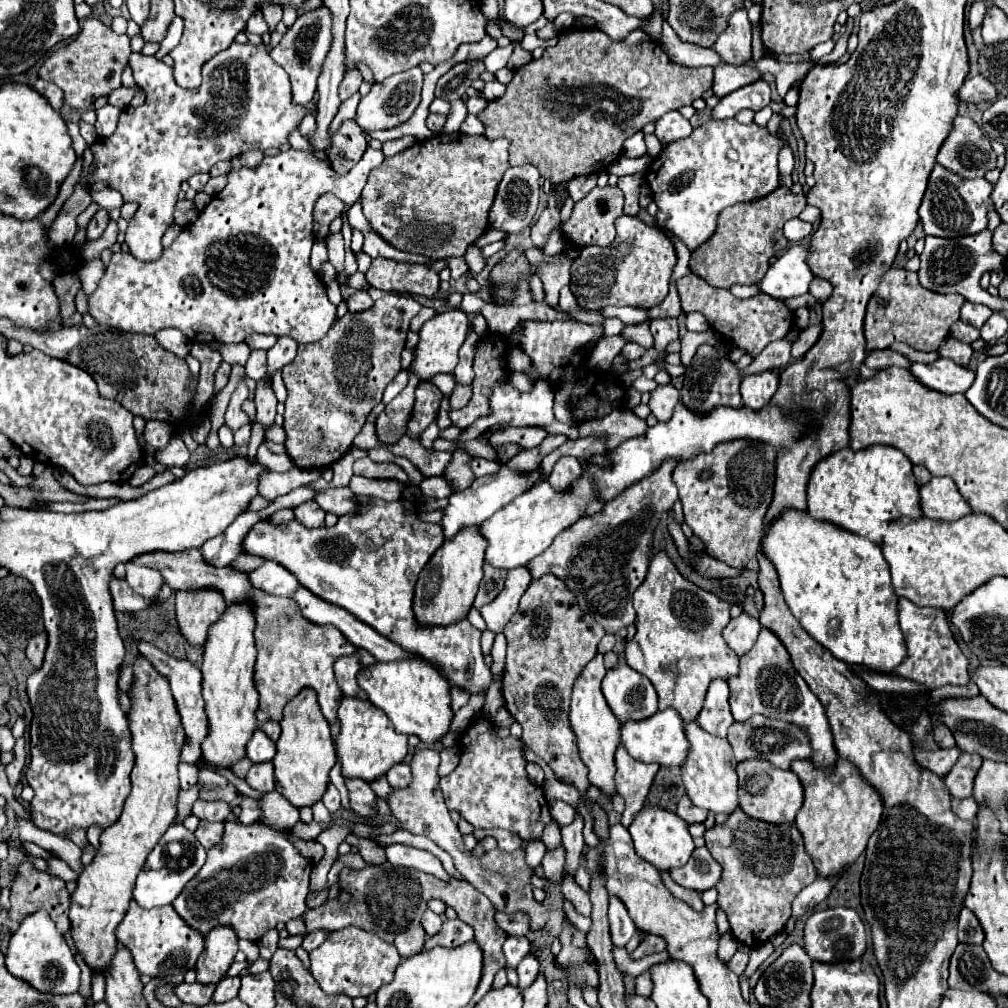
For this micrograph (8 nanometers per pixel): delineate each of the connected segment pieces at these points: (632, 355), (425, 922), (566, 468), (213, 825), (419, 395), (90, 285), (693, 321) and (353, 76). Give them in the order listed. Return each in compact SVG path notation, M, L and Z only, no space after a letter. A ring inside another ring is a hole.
M626 342L626 346L622 348L622 352L620 352L620 356L624 358L624 360L636 360L636 358L640 358L644 354L644 348L640 346L640 344L636 344L636 342Z
M426 910L426 912L422 914L422 926L424 926L424 930L426 930L428 936L434 936L434 934L440 932L442 918L440 918L438 914L434 914L432 910Z
M562 456L556 466L552 468L548 482L556 488L556 490L566 490L570 486L572 480L576 480L582 474L582 466L580 460L574 456Z
M200 820L198 830L194 834L196 834L198 842L204 848L212 848L212 846L216 846L216 842L220 842L220 838L224 834L224 824L222 822L204 822L204 820Z
M418 384L416 388L416 402L410 414L410 420L406 424L406 436L412 440L420 440L422 432L436 420L442 392L434 384Z
M101 259L96 260L84 260L82 262L82 270L78 270L78 278L82 280L82 286L84 286L84 294L90 296L96 288L98 288L98 282L100 278L104 276L104 264Z
M690 312L686 314L686 328L692 332L702 332L708 330L708 320L700 312Z
M350 70L348 74L344 74L344 80L340 84L340 100L344 102L352 94L356 94L358 88L360 88L360 84L362 84L362 74L358 70Z

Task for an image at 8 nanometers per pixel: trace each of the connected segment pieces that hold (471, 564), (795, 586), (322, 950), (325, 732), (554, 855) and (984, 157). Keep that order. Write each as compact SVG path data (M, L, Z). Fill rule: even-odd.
M464 526L452 542L444 542L430 562L420 572L416 582L416 596L414 596L414 614L420 624L454 624L460 618L468 616L472 608L474 596L478 592L478 584L482 580L482 566L484 566L484 550L488 542L476 534L476 526Z
M784 510L766 524L760 550L774 564L784 598L802 628L848 664L864 664L878 672L892 672L906 656L898 626L898 596L890 584L890 570L878 544L816 520L808 510Z
M354 926L336 930L322 946L310 952L310 970L322 990L328 994L348 994L350 998L368 996L382 984L392 982L398 964L400 954L392 944L382 942L376 934L364 932Z
M302 690L288 706L284 706L284 718L280 720L282 734L276 742L274 756L274 778L282 788L282 796L288 798L294 806L312 806L322 798L330 778L328 772L336 764L336 750L330 738L330 726L320 712L314 690Z
M560 844L554 850L546 850L544 858L542 858L542 870L548 882L552 884L560 884L564 880L564 862L566 862L566 850L564 844Z
M958 116L954 120L950 136L946 138L946 142L938 152L938 164L942 164L946 170L954 174L960 174L962 178L982 178L988 170L996 168L996 154L992 150L990 138L976 126L976 122L972 118Z

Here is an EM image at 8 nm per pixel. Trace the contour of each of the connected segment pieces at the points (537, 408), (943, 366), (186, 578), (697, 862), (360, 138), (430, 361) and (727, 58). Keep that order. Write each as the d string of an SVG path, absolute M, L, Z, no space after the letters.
M504 378L502 384L498 384L498 386L494 388L492 396L490 396L490 416L478 418L472 426L468 426L468 428L464 430L464 434L462 434L458 440L462 442L462 440L478 438L480 434L484 434L484 432L488 432L488 430L492 430L492 428L496 428L496 426L500 426L500 424L502 424L502 426L542 426L542 428L548 430L548 434L566 434L568 438L574 438L574 440L576 440L576 438L578 438L578 428L572 428L572 426L568 426L568 424L564 424L564 422L558 422L558 420L554 418L554 412L552 412L554 392L556 392L556 388L554 388L548 380L544 380L544 378L540 378L540 380L536 382L534 392L528 392L528 394L518 392L518 390L508 382L508 378Z
M940 358L932 364L912 362L908 370L912 372L914 378L918 378L920 384L944 394L966 392L972 386L974 376L976 376L970 368L958 366L950 358Z
M188 548L182 552L152 552L152 554L138 554L130 564L136 566L146 566L162 574L164 582L172 586L172 590L190 590L190 588L216 588L224 594L226 604L232 602L242 602L246 598L246 578L248 572L232 570L232 566L216 568L208 564L198 548Z
M702 846L692 852L688 864L672 870L670 876L674 882L678 882L684 888L704 892L716 886L716 882L720 880L720 872L722 872L722 866L712 858L708 848Z
M346 120L332 136L332 146L328 150L332 170L336 170L338 174L348 174L348 170L356 162L360 162L366 148L368 142L360 126L354 120Z
M458 308L442 312L436 318L428 320L420 330L420 340L414 350L414 360L406 372L418 376L420 380L432 380L436 374L442 374L442 372L454 372L454 368L458 366L458 350L466 340L468 326L470 326L468 314Z
M740 8L730 16L728 28L714 42L714 50L720 54L724 62L740 66L752 56L750 44L752 44L752 28L746 16L746 8Z

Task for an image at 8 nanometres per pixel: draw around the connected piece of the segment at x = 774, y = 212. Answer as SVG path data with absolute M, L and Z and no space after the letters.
M780 186L772 194L746 204L736 204L720 214L716 234L692 252L690 270L702 276L716 288L730 288L732 284L756 284L768 272L770 258L788 248L782 226L786 220L798 216L806 202L802 194L792 194Z

